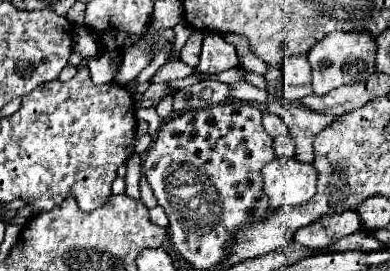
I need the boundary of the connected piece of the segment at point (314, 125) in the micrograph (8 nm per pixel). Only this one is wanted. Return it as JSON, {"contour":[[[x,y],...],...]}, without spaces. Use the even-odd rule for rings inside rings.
{"contour":[[[290,100],[268,102],[268,110],[278,114],[288,124],[290,134],[296,144],[296,160],[302,160],[302,162],[314,160],[314,154],[312,154],[314,136],[338,118],[338,116],[312,112],[300,106],[298,102],[290,102]]]}

